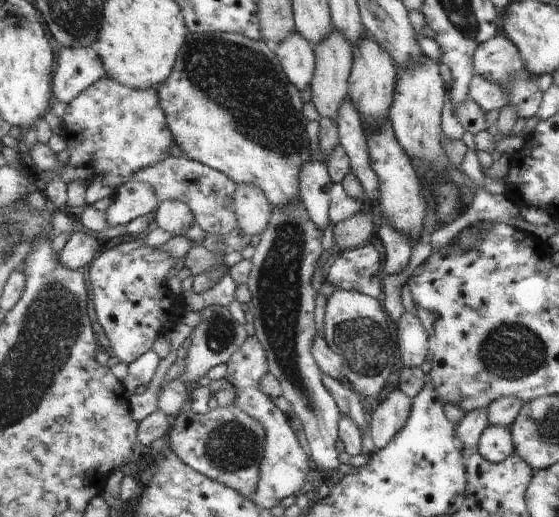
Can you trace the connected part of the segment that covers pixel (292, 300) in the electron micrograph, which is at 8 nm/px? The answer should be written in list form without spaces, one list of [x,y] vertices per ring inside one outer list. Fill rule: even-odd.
[[[302,198],[271,208],[271,221],[251,258],[253,267],[247,282],[256,308],[253,324],[255,336],[265,347],[270,373],[277,379],[295,414],[303,425],[305,442],[311,449],[318,471],[334,476],[340,474],[338,439],[341,410],[322,380],[322,370],[312,354],[316,340],[314,302],[317,293],[312,288],[316,264],[324,253],[320,226],[308,214]]]

